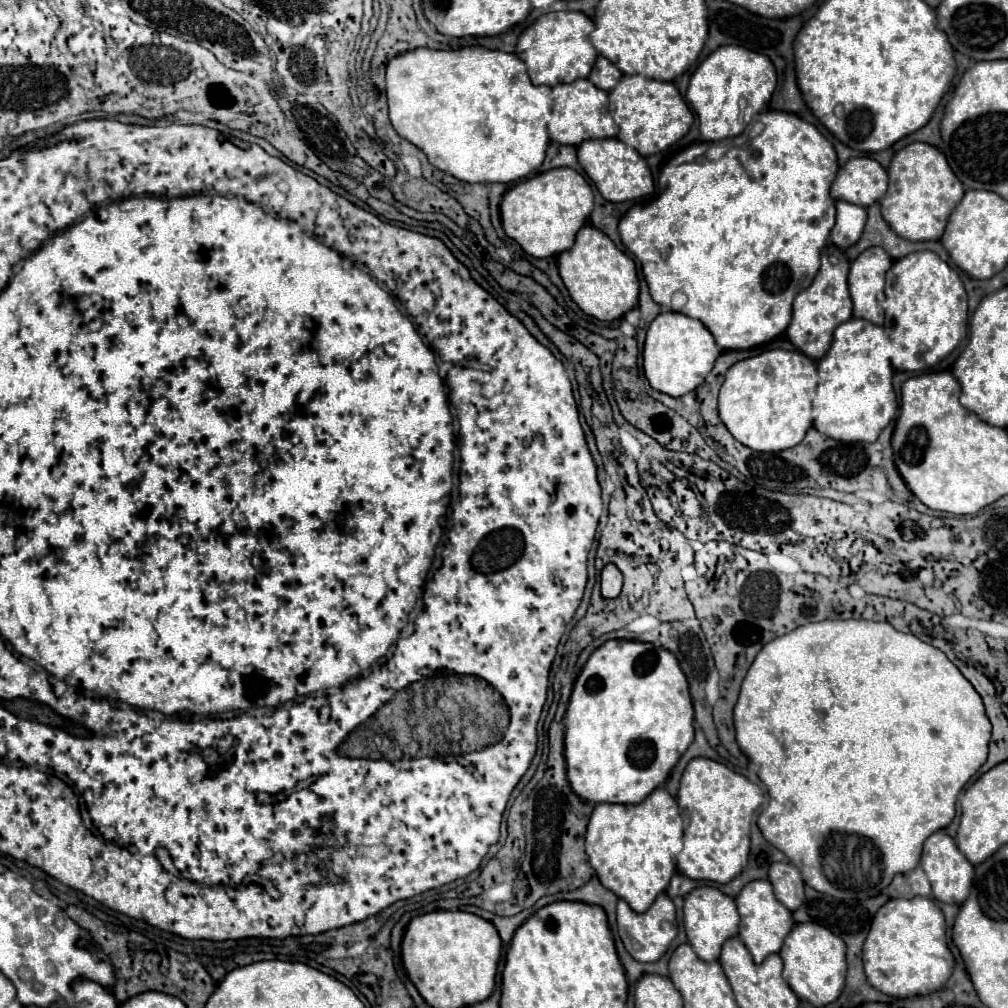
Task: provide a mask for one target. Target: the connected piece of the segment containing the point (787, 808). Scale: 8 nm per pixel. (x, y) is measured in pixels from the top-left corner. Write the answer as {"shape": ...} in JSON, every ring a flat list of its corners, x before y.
{"shape":[[823,620,823,622,811,622,811,624,799,626,799,628,791,630,789,634,783,634,783,636,767,642,767,644,761,648,761,652,755,656,751,668,747,670,747,676,745,676,745,680,743,680,743,684,741,684,739,700,737,700,735,708,733,708,733,716,735,716,735,732,737,732,735,740,737,740,737,744,739,744,739,748,741,748,741,752,743,752,753,764,759,766,757,776,759,776,759,780,765,784,765,788,767,788,767,792,769,792,769,804,767,804,767,808,765,808,765,810,759,814,759,818,757,818,757,826,759,826,763,838,765,838,767,842,771,842,777,850,781,850,781,852,789,858,789,862,801,870,801,876,803,876,803,880,805,880,807,886,811,886,813,890,817,890,817,892,821,892,821,894,833,896,833,898,837,898,837,900,849,900,849,898,853,898,853,900,867,900,867,898,873,898,873,896,881,894,881,892,891,884,891,880,893,880,895,874,905,874,905,872,913,870,913,868,919,864,923,842,925,842,933,832,943,830,943,828,947,828,947,826,953,822,953,818,955,818,955,800,957,800,957,794,959,794,961,788,969,782,969,778,985,764,985,760,987,760,987,746,989,746,989,738,991,738,991,722,989,722,989,718,987,718,987,714,985,714,981,696,975,692,975,688,971,686,971,682,959,672,959,668,957,668,949,658,947,658,941,650,933,648,931,644,921,642,917,636,899,632,899,630,895,630,889,622,873,622,873,620]]}

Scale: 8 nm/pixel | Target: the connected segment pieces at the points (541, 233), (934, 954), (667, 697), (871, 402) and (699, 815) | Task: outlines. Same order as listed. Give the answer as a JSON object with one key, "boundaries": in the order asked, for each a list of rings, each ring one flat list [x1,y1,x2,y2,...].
{"boundaries":[[[553,168,521,180,509,188,501,202,501,222,505,234,533,258,557,256,571,248,575,234,589,222,593,192,587,180,573,168]],[[895,898,877,910,863,946,863,968,873,988,893,998,927,996,949,980,953,966,955,958,947,944,945,918,931,898]],[[607,640,605,644,601,644,589,656,585,668,577,676,563,722,565,727,567,780,569,780,571,788,573,788,573,792,579,798,583,798,585,802,593,802,593,804,601,804,601,802,609,802,609,804,639,804,655,788,663,786,663,782,667,780,667,776,673,770,673,766,679,762,679,758,683,756,683,752,693,742,693,704,691,704,691,696,689,696,687,678,681,672,679,662,675,660,675,656,669,650,665,650,665,648,659,648,659,646,653,646,653,644,645,644,645,642,635,642,635,640]],[[847,320,833,332,829,352,817,362,819,386,813,400,815,428,843,442,875,442,879,432,895,418,897,400,891,386,893,346,881,326,867,320]],[[693,758,683,776,677,794,679,812,685,822,683,850,677,856,677,868,691,880,711,880,727,884,741,874,749,857,749,826,763,804,761,788,727,766,709,760]]]}

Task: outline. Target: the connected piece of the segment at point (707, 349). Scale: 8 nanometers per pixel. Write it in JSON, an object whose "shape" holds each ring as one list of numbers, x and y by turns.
{"shape":[[665,310,651,322,647,330,647,340,643,348,645,378,657,392,679,398,695,390,705,380,705,376,713,370,719,354,721,350,715,344,711,332,707,332,707,328,699,320]]}

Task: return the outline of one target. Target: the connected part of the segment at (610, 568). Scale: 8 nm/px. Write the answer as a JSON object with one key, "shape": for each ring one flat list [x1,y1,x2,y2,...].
{"shape":[[607,564,601,572,601,596,617,598,623,586,623,574,615,568,615,564]]}

